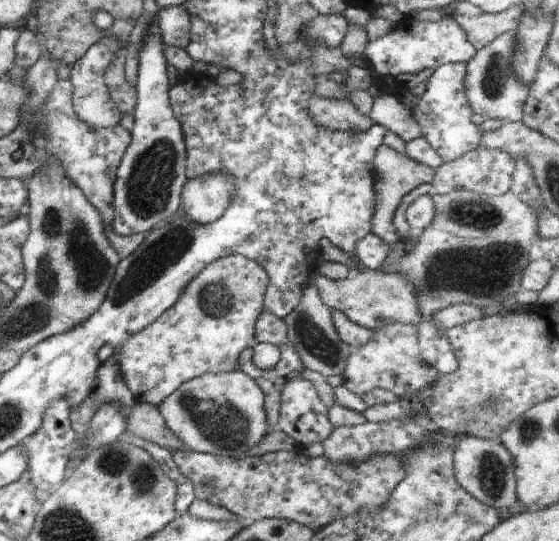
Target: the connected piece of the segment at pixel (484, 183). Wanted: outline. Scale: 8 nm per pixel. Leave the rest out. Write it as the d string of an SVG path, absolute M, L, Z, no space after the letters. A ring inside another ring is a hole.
M477 147L452 159L452 162L441 164L436 169L431 181L433 192L446 194L458 189L466 189L473 193L487 195L487 197L500 196L510 190L515 166L515 159L507 152Z

